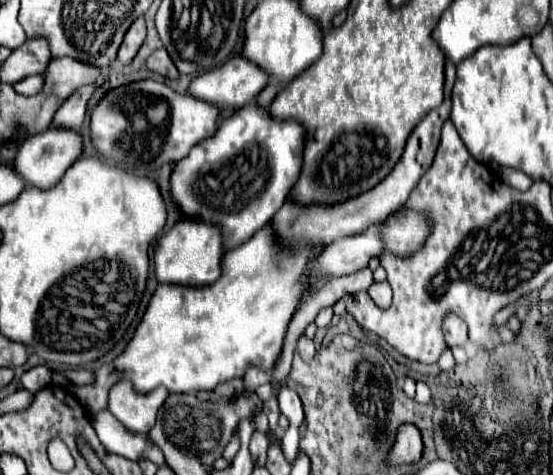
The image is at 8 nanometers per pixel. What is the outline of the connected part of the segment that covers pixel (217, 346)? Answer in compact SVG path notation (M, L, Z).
M266 226L264 230L256 232L248 242L244 242L242 246L234 248L224 256L222 274L214 284L204 288L160 284L154 290L150 304L144 312L144 318L138 324L132 340L126 344L124 352L114 358L114 364L100 366L94 372L92 384L72 386L72 394L88 410L88 414L96 414L108 408L108 392L112 388L110 374L114 368L118 368L122 378L130 380L134 390L140 394L146 394L158 386L164 386L168 392L178 392L178 394L188 394L190 390L192 392L214 390L222 382L243 378L250 364L268 370L276 362L276 356L282 350L288 322L302 298L302 288L306 284L306 262L320 252L320 250L304 250L298 252L294 258L288 256L280 264L276 264L274 262L276 250L278 250L276 238L272 230Z

